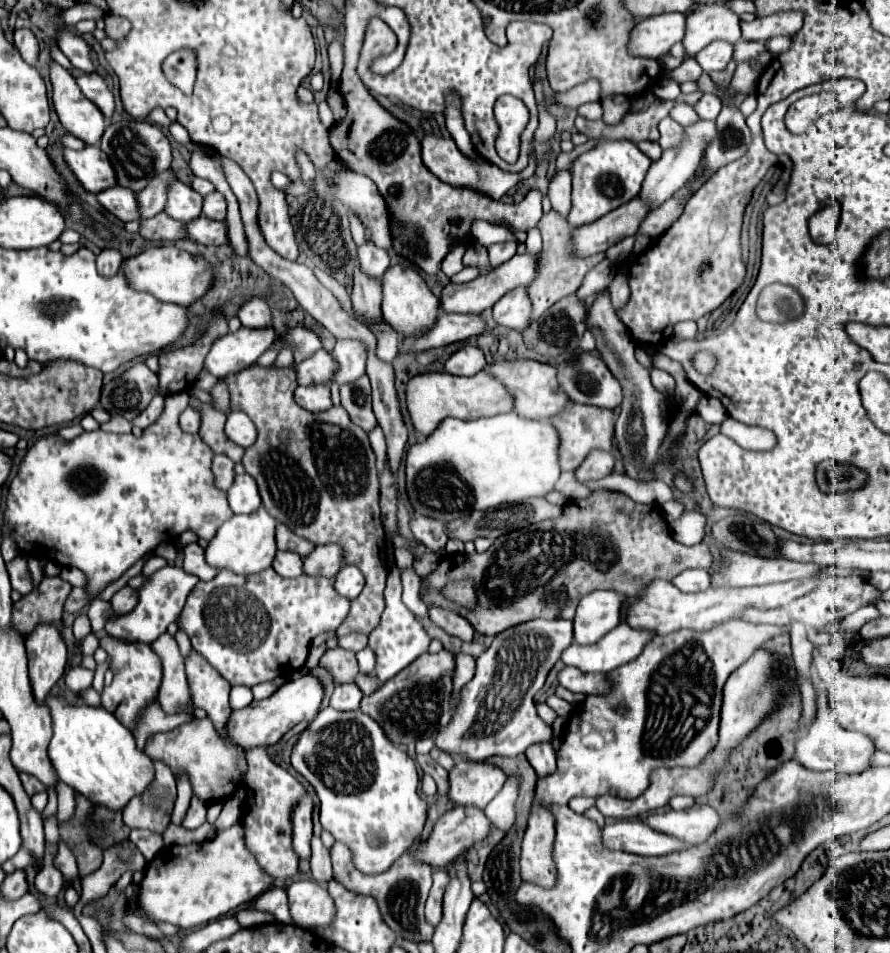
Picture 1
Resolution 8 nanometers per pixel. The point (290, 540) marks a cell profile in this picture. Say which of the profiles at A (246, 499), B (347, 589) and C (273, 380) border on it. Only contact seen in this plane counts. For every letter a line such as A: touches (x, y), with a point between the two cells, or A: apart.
A: apart
B: apart
C: touches (296, 533)

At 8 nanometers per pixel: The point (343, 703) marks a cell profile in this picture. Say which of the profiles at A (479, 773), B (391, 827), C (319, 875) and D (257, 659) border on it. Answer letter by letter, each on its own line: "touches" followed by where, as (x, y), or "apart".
A: apart
B: touches (342, 711)
C: apart
D: apart

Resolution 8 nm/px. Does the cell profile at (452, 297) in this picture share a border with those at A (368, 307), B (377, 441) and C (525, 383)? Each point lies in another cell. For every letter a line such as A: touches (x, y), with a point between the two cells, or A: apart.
A: apart
B: apart
C: apart

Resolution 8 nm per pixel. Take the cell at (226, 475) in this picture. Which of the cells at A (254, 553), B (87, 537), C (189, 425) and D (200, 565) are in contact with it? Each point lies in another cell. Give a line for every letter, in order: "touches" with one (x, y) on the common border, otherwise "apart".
A: apart
B: touches (214, 476)
C: apart
D: apart

